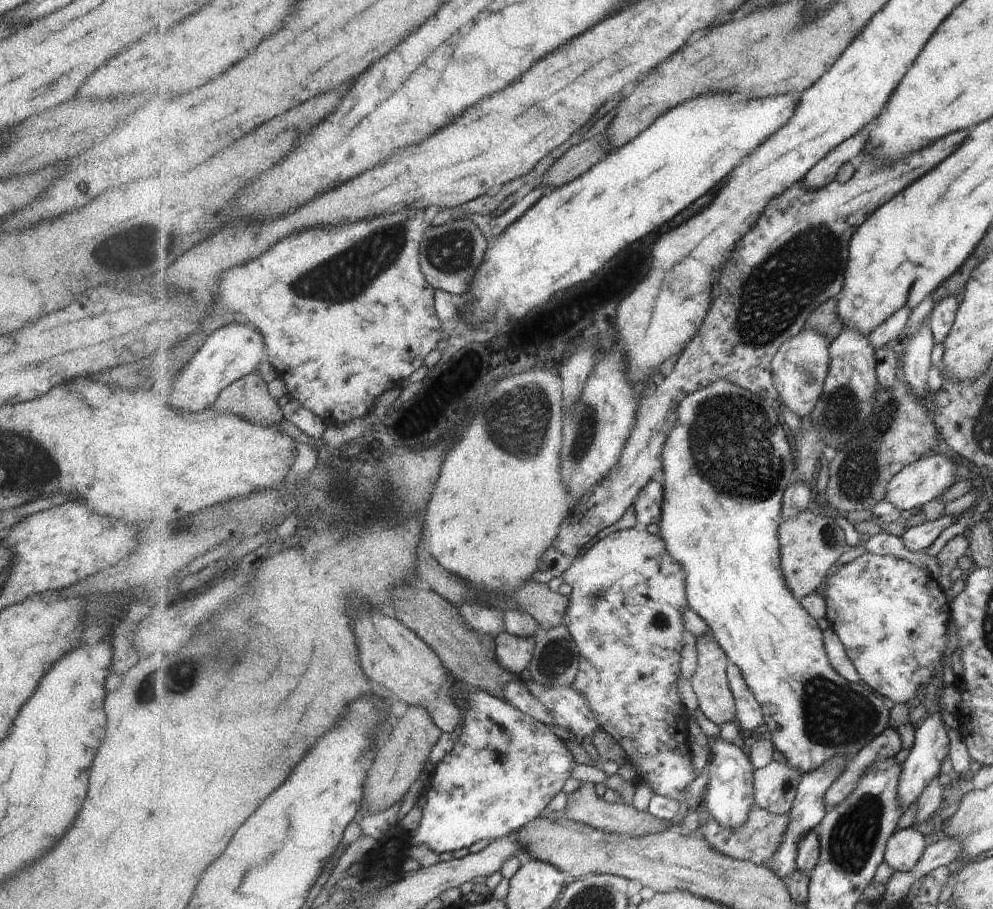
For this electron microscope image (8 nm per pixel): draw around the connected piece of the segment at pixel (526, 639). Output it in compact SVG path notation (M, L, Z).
M505 632L496 639L498 663L518 677L528 671L533 658L537 636L512 637Z

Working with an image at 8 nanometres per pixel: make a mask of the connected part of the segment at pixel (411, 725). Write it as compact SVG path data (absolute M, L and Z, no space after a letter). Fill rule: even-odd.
M409 706L407 712L395 720L392 732L379 736L379 752L374 754L368 765L368 773L364 786L364 797L361 808L367 815L379 814L383 810L397 804L409 788L415 784L421 772L425 771L425 762L429 760L431 750L439 742L443 731L435 724L427 709Z

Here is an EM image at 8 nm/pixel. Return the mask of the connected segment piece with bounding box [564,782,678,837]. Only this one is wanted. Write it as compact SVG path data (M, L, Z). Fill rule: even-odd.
M583 782L583 784L572 794L567 796L567 805L564 816L576 821L587 823L588 825L605 830L608 833L625 833L634 837L661 834L677 826L675 822L661 820L653 816L648 810L637 810L632 804L623 802L609 803L605 802L602 797L595 794L595 784Z

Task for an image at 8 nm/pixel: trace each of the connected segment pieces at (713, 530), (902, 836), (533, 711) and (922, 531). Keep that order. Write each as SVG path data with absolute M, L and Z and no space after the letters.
M729 381L714 382L682 400L678 422L662 456L665 500L658 534L687 571L691 608L710 626L712 635L742 670L762 704L776 750L799 772L809 774L838 757L853 760L867 743L886 732L892 712L871 688L852 683L835 670L817 619L801 606L788 585L782 567L779 520L785 490L795 482L796 464L789 436L773 404Z
M918 828L897 830L886 846L886 861L899 873L911 872L924 857L928 846Z
M519 680L506 686L505 700L522 710L525 714L531 715L533 718L549 724L549 726L558 724L552 712L541 701L538 701L536 696L533 696L531 691L525 687L525 684L521 684Z
M968 509L961 513L956 513L954 516L943 515L934 521L925 521L916 527L907 529L902 536L904 546L911 551L924 551L927 546L931 546L939 534L952 524L955 524L957 519Z

